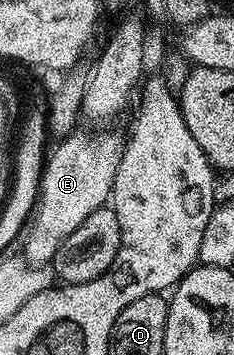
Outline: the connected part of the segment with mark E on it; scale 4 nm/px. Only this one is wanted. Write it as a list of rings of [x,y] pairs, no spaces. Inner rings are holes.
[[[105,129],[102,135],[80,135],[74,133],[64,136],[57,148],[48,152],[41,175],[41,186],[38,189],[36,208],[27,227],[29,240],[25,243],[24,258],[34,265],[52,264],[59,245],[95,209],[106,206],[113,194],[115,169],[125,152],[125,139],[115,132]]]

